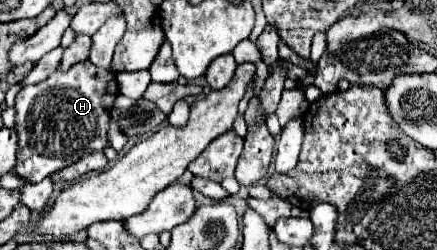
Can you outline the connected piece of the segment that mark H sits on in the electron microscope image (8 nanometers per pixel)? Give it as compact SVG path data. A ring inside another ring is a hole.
M90 61L76 63L68 71L54 71L46 81L20 89L16 95L16 175L38 183L74 161L80 161L86 153L102 153L110 145L110 109L118 93L116 73L100 69Z

